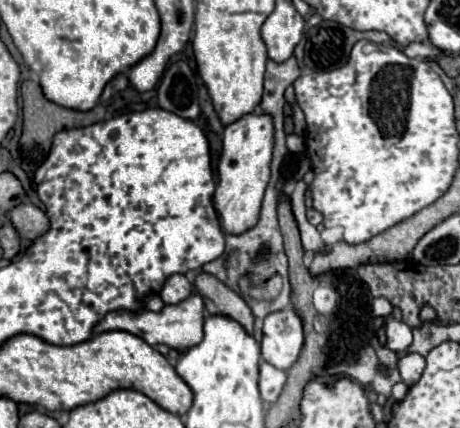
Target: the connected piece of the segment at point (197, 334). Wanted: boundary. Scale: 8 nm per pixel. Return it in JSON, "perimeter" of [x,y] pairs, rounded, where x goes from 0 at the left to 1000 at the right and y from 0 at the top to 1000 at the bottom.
{"perimeter":[[[417,689],[387,713],[357,713],[352,727],[343,727],[343,731],[322,727],[322,722],[304,722],[296,731],[287,731],[287,727],[243,727],[222,750],[213,750],[204,759],[204,778],[261,769],[261,773],[278,773],[287,783],[309,787],[330,811],[343,806],[343,801],[357,801],[370,815],[404,820],[413,806],[426,806],[430,797],[439,797],[439,750],[443,750],[439,727],[443,727],[443,703],[439,703],[435,689]]]}

